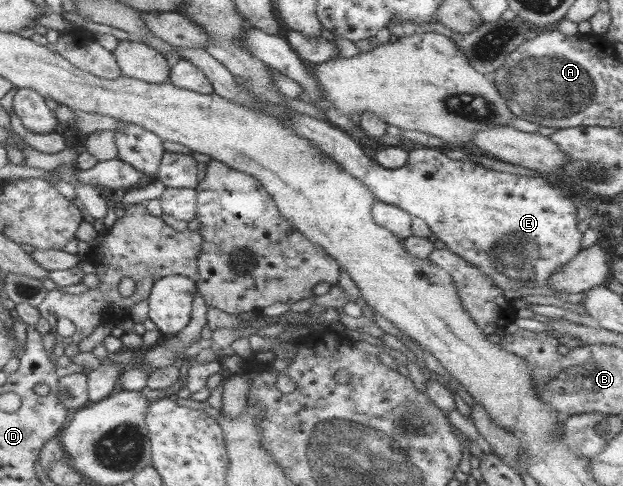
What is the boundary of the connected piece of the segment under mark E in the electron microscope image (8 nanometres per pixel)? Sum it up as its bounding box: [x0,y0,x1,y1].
[178,47,582,296]

